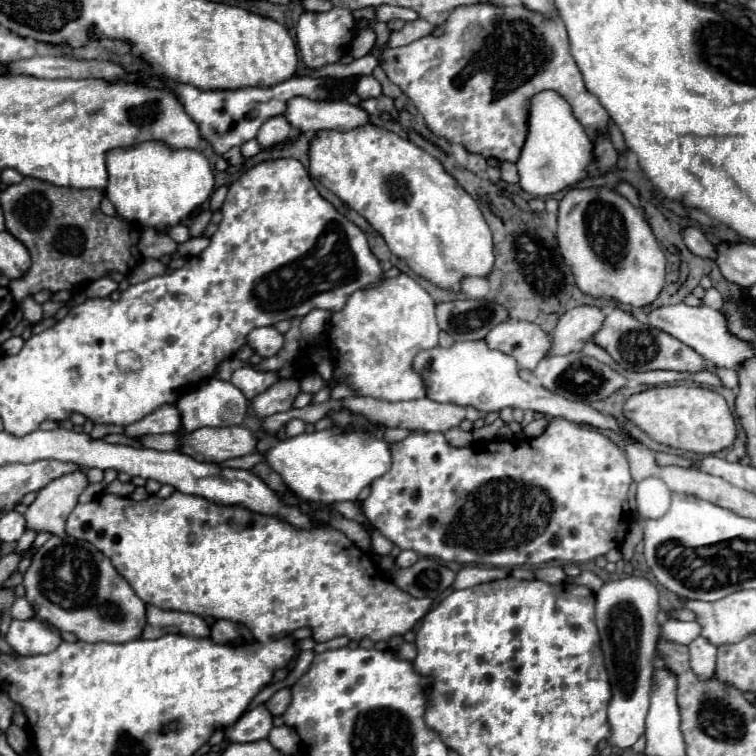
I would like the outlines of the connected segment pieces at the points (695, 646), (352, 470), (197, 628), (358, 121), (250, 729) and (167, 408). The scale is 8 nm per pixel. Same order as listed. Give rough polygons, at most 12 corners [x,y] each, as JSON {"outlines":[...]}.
{"outlines":[[[699,635],[689,643],[691,669],[713,677],[717,647]],[[323,429],[257,451],[305,501],[357,501],[391,469],[371,433]],[[147,605],[143,639],[209,637],[203,617]],[[293,97],[283,111],[299,131],[349,131],[369,115],[347,101]],[[265,705],[247,711],[225,729],[231,743],[269,735],[273,715]],[[175,403],[161,405],[125,427],[127,437],[177,433],[181,413]]]}

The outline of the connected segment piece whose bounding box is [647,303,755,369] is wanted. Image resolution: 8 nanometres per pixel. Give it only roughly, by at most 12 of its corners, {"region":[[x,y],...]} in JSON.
{"region":[[685,303],[649,311],[649,325],[717,367],[755,351],[727,333],[717,309]]}

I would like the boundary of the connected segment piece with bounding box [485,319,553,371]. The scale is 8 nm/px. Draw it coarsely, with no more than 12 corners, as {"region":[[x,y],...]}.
{"region":[[505,321],[485,337],[533,371],[553,337],[529,321]]}

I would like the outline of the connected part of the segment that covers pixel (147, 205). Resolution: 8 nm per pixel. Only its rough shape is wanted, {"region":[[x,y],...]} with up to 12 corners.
{"region":[[107,151],[117,215],[159,231],[211,197],[201,151]]}

